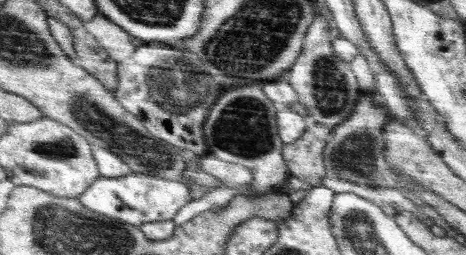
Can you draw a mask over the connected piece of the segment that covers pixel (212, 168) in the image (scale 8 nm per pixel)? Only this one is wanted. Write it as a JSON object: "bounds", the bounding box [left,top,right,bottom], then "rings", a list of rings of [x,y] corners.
{"bounds":[199,154,252,188],"rings":[[[212,154],[202,155],[199,165],[199,171],[216,177],[223,186],[240,188],[252,181],[252,172],[247,167],[222,161]]]}

